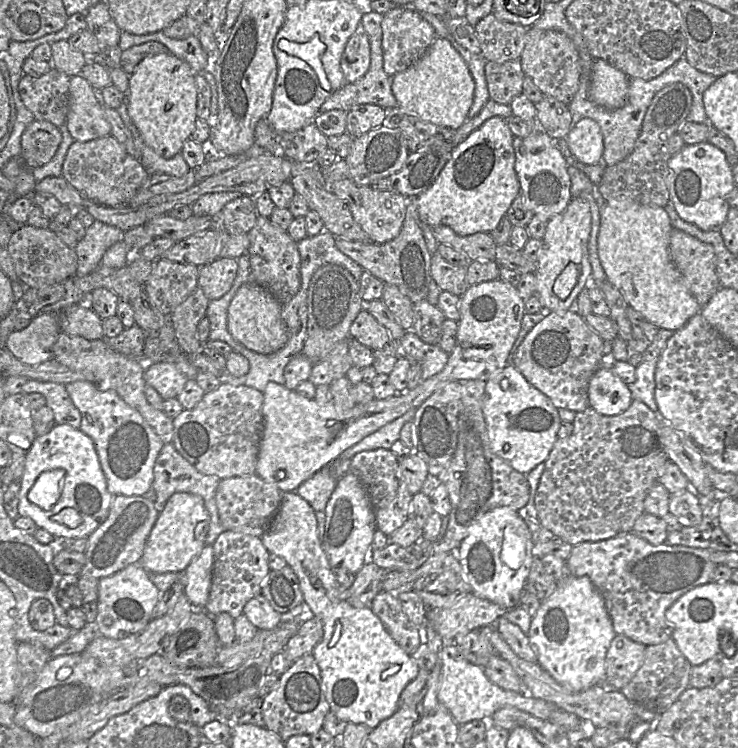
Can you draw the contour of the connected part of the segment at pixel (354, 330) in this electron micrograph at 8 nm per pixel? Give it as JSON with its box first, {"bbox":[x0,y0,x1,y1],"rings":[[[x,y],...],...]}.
{"bbox":[350,309,392,351],"rings":[[[362,309],[350,327],[350,337],[375,351],[392,341],[389,331],[366,309]]]}

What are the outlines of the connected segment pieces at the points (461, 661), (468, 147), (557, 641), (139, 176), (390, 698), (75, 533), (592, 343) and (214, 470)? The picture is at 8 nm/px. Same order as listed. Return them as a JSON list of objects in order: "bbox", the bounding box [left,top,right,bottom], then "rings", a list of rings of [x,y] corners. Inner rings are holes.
[{"bbox":[438,644,560,725],"rings":[[[445,644],[440,654],[440,662],[442,672],[438,690],[438,700],[447,708],[458,725],[472,720],[489,720],[495,711],[503,707],[516,708],[541,720],[549,720],[551,712],[554,709],[560,709],[545,700],[532,697],[529,694],[519,694],[500,688],[488,679],[483,668],[467,661],[454,644]]]},{"bbox":[415,116,520,236],"rings":[[[495,116],[456,145],[434,184],[415,198],[421,223],[431,227],[446,225],[460,236],[496,229],[520,194],[513,140],[506,120]]]},{"bbox":[528,573,616,692],"rings":[[[567,573],[557,581],[557,589],[542,601],[533,617],[528,638],[540,667],[561,685],[580,692],[605,682],[606,654],[616,633],[604,599],[587,576],[576,577]]]},{"bbox":[62,135,149,208],"rings":[[[112,135],[88,142],[75,141],[62,169],[62,177],[86,199],[112,208],[126,207],[149,176],[141,161],[132,157]]]},{"bbox":[261,491,420,729],"rings":[[[296,491],[283,493],[278,512],[261,539],[270,553],[284,558],[288,566],[292,567],[299,579],[304,603],[308,604],[314,617],[323,623],[323,638],[312,654],[320,669],[330,711],[347,723],[364,724],[370,729],[377,727],[397,711],[402,691],[416,678],[420,668],[393,640],[370,606],[355,607],[347,600],[338,598],[339,583],[321,546],[317,518],[309,503]]]},{"bbox":[18,424,113,538],"rings":[[[56,424],[47,434],[36,436],[26,453],[24,471],[20,479],[18,515],[32,519],[55,538],[88,538],[107,518],[113,495],[107,489],[93,440],[79,428]],[[63,469],[63,487],[57,502],[48,510],[31,503],[28,492],[41,473]]]},{"bbox":[513,309,606,412],"rings":[[[573,309],[549,312],[525,336],[513,362],[528,382],[545,394],[557,409],[582,412],[590,406],[589,381],[603,366],[606,343]]]},{"bbox":[172,383,263,479],"rings":[[[221,383],[216,390],[205,393],[193,409],[184,409],[173,419],[172,443],[178,453],[203,474],[221,479],[255,474],[263,431],[263,401],[263,393],[253,387]]]}]

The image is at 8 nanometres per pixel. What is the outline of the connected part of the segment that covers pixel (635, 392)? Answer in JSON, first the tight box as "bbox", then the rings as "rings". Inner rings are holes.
{"bbox":[628,329,673,418],"rings":[[[660,329],[648,348],[643,352],[641,363],[636,367],[636,379],[628,385],[632,400],[646,404],[657,416],[662,418],[655,400],[655,370],[658,360],[673,335],[672,330]]]}

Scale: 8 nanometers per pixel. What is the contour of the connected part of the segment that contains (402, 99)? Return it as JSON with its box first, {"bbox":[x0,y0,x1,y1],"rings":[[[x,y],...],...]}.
{"bbox":[391,37,475,130],"rings":[[[437,37],[415,64],[392,77],[391,90],[404,112],[425,122],[457,130],[466,122],[473,104],[475,83],[462,56],[447,39]]]}

